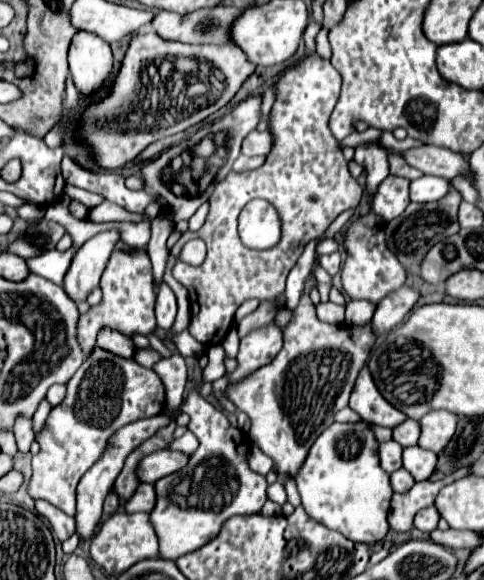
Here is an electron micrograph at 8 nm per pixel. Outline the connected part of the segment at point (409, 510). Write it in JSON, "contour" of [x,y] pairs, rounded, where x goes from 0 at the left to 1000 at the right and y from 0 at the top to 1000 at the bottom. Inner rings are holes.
{"contour":[[[952,807],[926,821],[926,829],[913,826],[901,831],[878,828],[860,831],[837,852],[812,852],[808,862],[808,883],[804,883],[804,907],[816,917],[845,917],[853,910],[853,893],[870,876],[882,876],[897,869],[907,847],[926,834],[936,833]]]}

